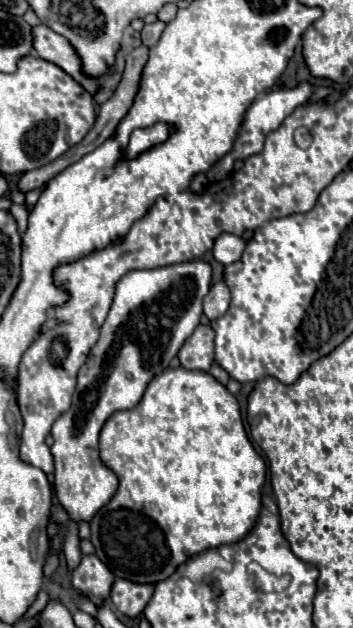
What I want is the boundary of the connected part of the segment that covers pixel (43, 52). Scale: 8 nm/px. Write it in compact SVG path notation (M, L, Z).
M38 24L32 28L34 34L34 50L40 58L54 62L64 72L68 72L74 80L78 80L90 94L98 90L100 80L88 78L80 68L80 58L76 56L76 50L68 44L68 40L56 32L52 32L46 24Z

